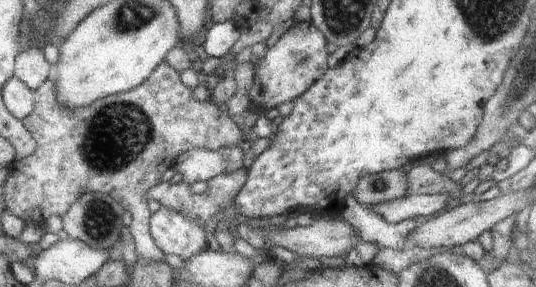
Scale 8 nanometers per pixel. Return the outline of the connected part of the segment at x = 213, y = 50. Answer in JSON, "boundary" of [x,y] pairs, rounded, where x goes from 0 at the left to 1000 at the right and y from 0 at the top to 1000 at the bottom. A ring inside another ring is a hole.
{"boundary":[[[433,73],[392,80],[373,146],[377,195],[416,202],[446,132],[446,101]]]}

